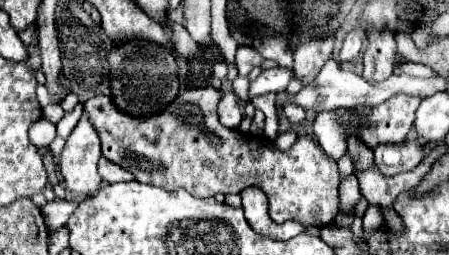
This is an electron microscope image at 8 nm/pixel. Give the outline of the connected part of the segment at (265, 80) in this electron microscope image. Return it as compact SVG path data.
M274 66L270 70L262 70L262 74L250 84L250 100L254 96L266 94L266 92L284 92L292 78L294 78L294 70L292 68Z

